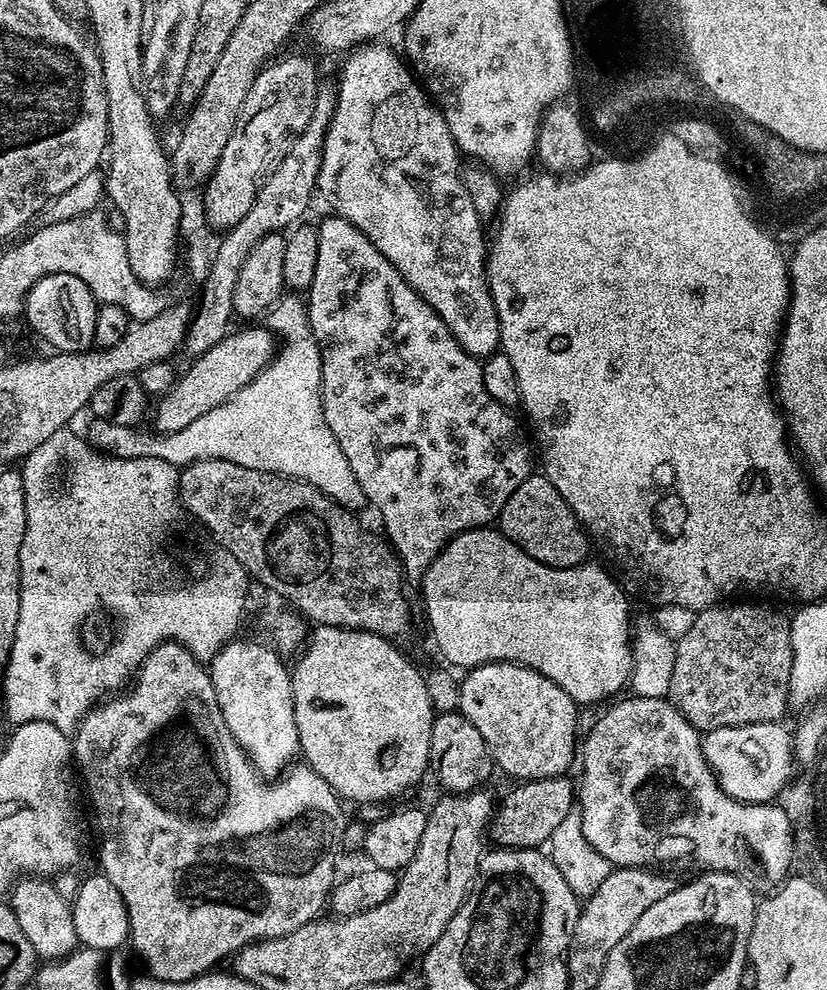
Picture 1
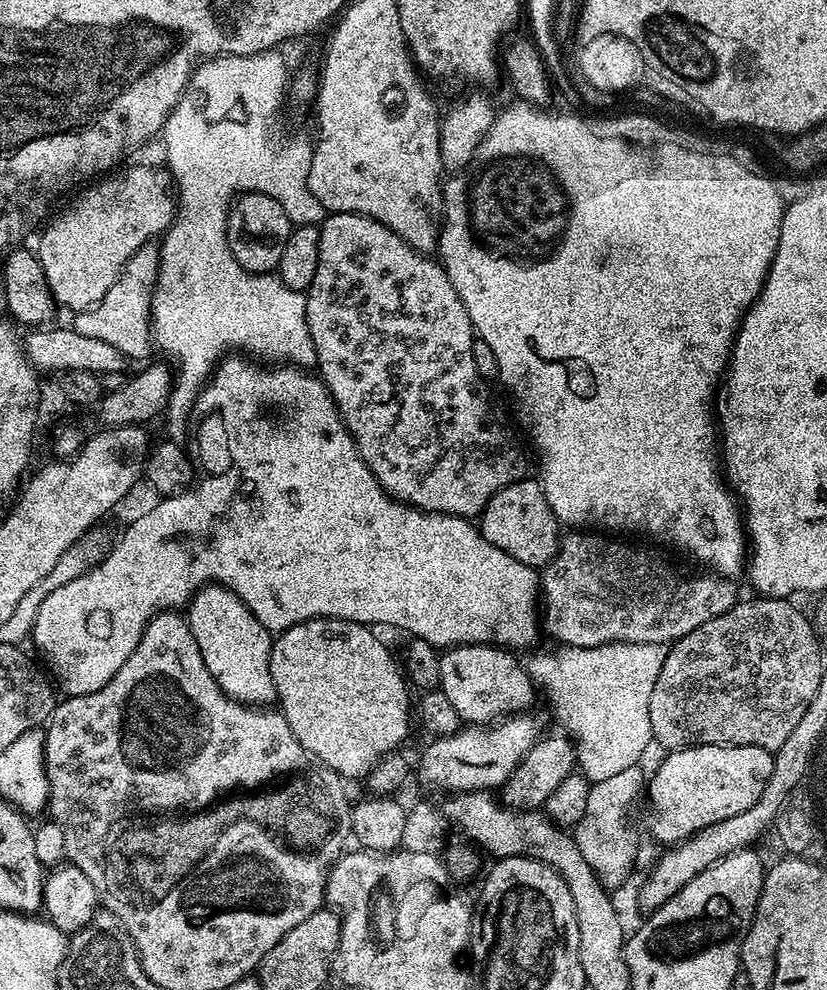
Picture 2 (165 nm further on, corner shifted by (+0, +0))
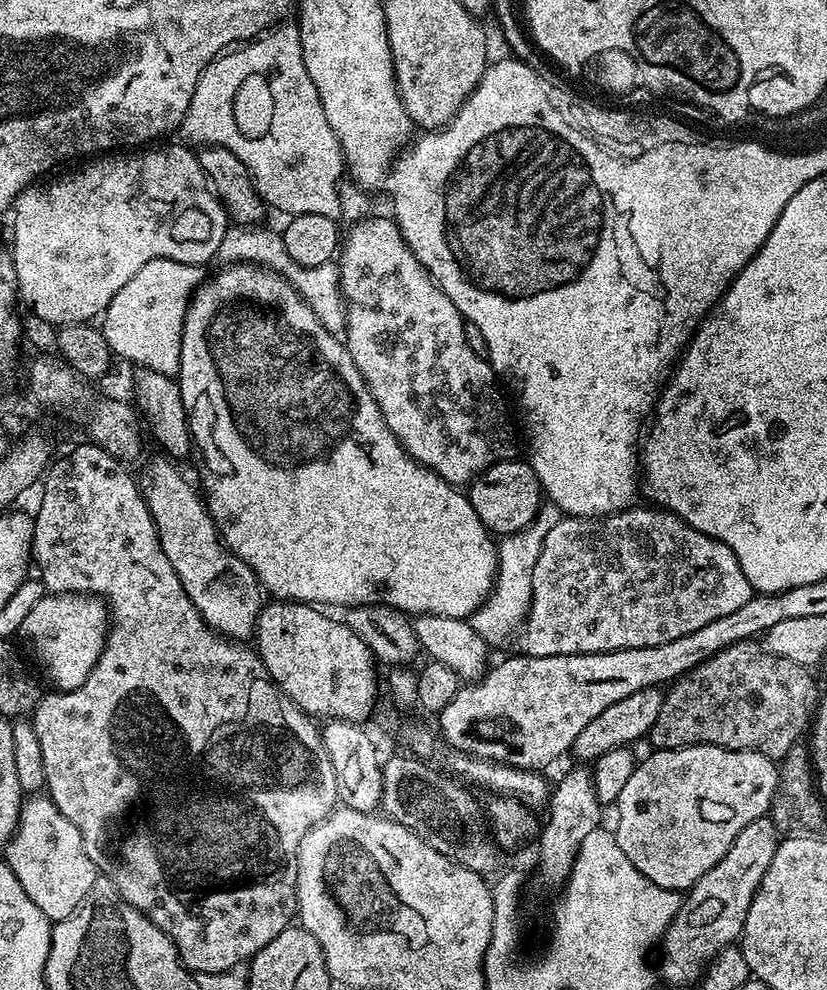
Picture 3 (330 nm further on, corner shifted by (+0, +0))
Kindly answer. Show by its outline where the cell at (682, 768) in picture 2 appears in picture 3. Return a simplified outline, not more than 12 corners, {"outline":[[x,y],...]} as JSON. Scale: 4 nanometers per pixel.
{"outline":[[709,744],[637,763],[622,852],[684,894],[769,815],[768,756]]}

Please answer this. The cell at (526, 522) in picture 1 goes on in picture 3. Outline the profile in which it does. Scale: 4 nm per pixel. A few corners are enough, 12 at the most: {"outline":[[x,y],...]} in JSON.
{"outline":[[524,458],[491,464],[467,485],[482,526],[500,538],[542,503]]}

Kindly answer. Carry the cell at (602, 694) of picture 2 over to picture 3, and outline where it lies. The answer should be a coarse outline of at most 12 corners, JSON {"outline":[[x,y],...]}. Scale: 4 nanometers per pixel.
{"outline":[[541,503],[496,549],[492,592],[470,618],[490,646],[517,635],[532,605],[534,565],[562,518]]}

